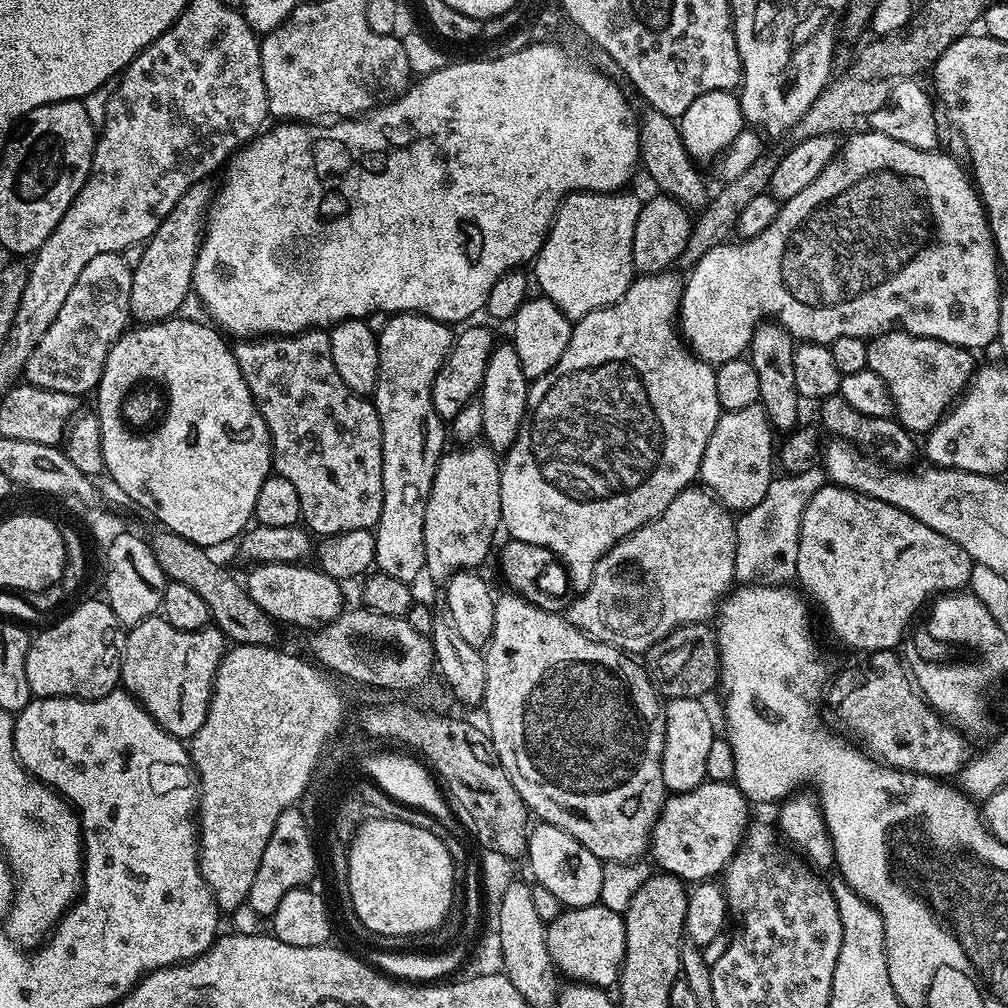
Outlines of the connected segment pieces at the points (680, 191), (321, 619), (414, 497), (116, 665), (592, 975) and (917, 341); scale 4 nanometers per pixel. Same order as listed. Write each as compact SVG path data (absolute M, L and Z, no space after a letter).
M647 107L641 113L640 125L640 157L641 167L646 168L653 182L658 184L661 193L672 196L690 210L704 208L710 199L710 192L697 170L699 168L685 150L681 140L679 125L673 117L662 114L661 111Z
M303 563L258 564L251 569L246 587L250 598L262 606L262 610L273 621L284 624L297 624L300 628L315 630L336 619L345 611L346 603L340 589L340 581L321 572L319 567L303 568Z
M398 312L389 315L386 326L378 333L378 378L376 379L374 403L376 413L380 419L380 429L382 430L382 490L384 491L384 497L382 498L382 514L378 518L374 529L376 533L375 567L379 571L386 573L390 578L398 578L399 580L412 582L415 581L414 578L416 575L421 575L424 572L424 539L422 538L422 526L426 518L426 502L430 498L430 490L434 486L436 467L446 448L446 445L444 445L444 436L446 440L446 424L445 421L440 419L438 410L434 410L432 387L434 386L434 378L438 374L438 370L444 365L445 358L450 354L453 339L454 332L449 325L443 324L441 320L435 320L418 312Z
M103 599L88 600L80 604L69 616L64 616L53 628L31 637L26 654L26 678L30 678L33 697L66 696L77 700L97 700L117 691L120 679L120 663L124 661L125 629L112 607Z
M602 903L570 908L561 911L558 918L547 921L546 942L550 950L552 963L561 973L568 975L567 979L581 984L593 984L596 988L611 989L619 981L620 967L624 965L624 951L626 950L626 930L624 917L617 909L607 908Z
M893 330L869 343L867 367L886 382L892 395L895 419L913 434L927 434L953 407L954 397L967 389L978 367L972 356L969 349L959 348L950 342Z

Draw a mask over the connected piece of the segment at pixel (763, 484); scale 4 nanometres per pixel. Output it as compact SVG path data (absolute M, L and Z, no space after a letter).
M762 404L723 411L714 426L714 434L710 434L710 442L706 442L706 454L702 454L700 463L699 483L733 513L751 511L758 506L758 502L762 502L774 479L776 442L773 442L773 437L774 429Z

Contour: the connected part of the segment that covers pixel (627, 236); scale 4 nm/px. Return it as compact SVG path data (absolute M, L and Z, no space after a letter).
M621 190L619 192L570 192L564 197L564 201L560 204L559 210L556 212L555 218L548 231L548 237L544 239L544 245L540 247L540 252L534 261L536 267L536 276L534 272L534 284L541 288L543 299L554 302L554 306L558 306L558 310L562 310L562 314L566 314L566 318L573 322L583 318L586 314L590 314L599 308L605 308L623 298L626 290L632 285L634 279L634 269L632 266L632 251L634 250L634 225L638 223L638 214L640 213L641 197L636 197L632 190Z

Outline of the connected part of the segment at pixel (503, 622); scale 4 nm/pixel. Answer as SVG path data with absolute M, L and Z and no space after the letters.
M507 595L496 596L494 630L490 634L488 645L482 649L486 666L486 694L482 711L488 719L486 735L490 747L506 770L514 790L518 790L524 805L537 821L566 830L570 838L582 842L582 846L586 846L586 850L590 850L590 854L594 854L602 862L626 864L639 861L643 857L640 855L649 851L652 828L656 825L656 819L666 799L666 789L662 782L662 754L666 742L666 718L662 711L662 697L652 685L647 671L641 665L639 668L629 653L588 636L575 628L563 615L542 610L521 596Z

